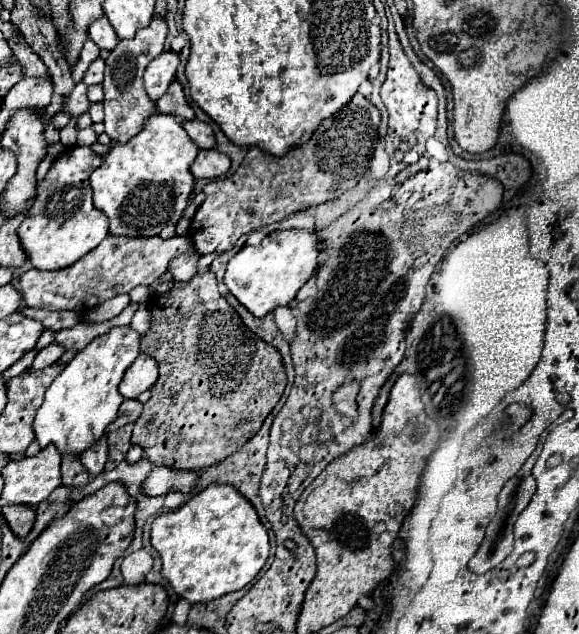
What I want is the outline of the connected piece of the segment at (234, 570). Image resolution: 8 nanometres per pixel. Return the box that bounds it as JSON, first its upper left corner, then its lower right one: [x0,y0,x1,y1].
[152,485,270,605]

